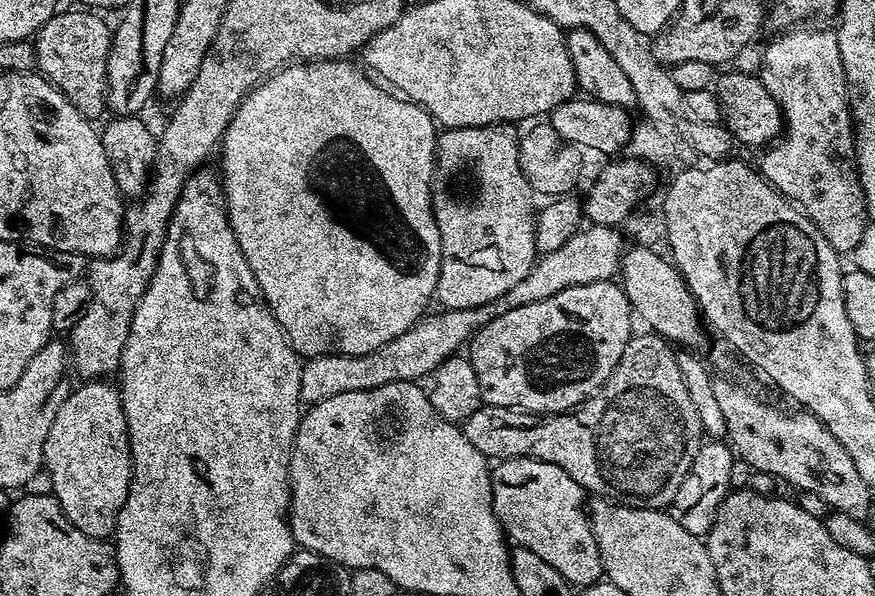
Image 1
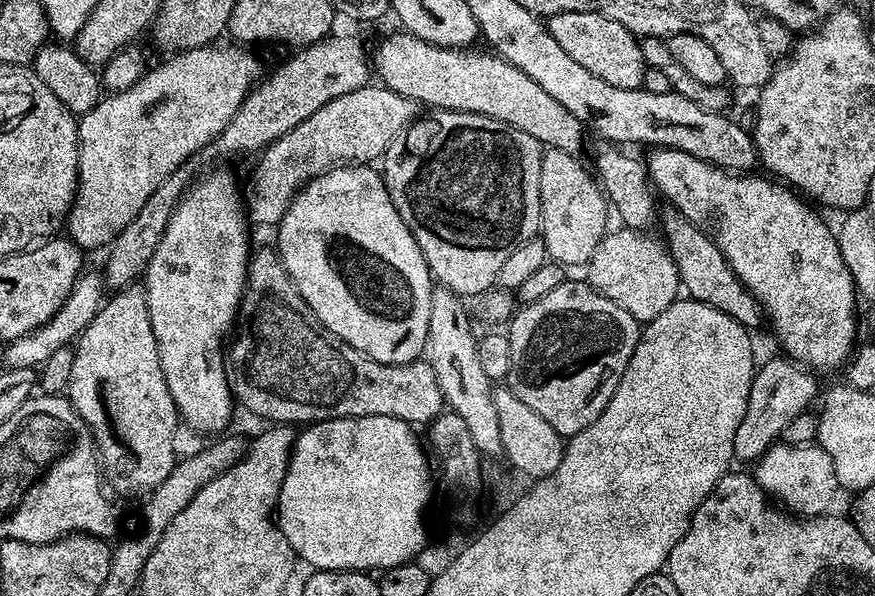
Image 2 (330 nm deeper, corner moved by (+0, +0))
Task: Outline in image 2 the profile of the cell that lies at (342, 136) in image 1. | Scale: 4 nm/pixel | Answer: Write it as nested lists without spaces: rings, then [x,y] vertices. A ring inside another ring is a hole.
[[[349,162],[333,166],[321,176],[313,176],[292,199],[275,232],[276,240],[280,243],[278,245],[280,261],[286,266],[286,274],[292,280],[298,294],[302,294],[306,306],[316,315],[316,321],[322,327],[330,330],[338,338],[342,338],[342,342],[354,346],[354,350],[374,358],[374,362],[409,364],[425,355],[428,346],[428,331],[430,330],[430,302],[432,301],[434,277],[428,270],[428,263],[418,242],[414,242],[414,234],[410,234],[410,226],[406,226],[406,222],[402,222],[402,214],[398,214],[384,185],[383,175],[377,169],[375,172],[372,166],[364,162]]]

